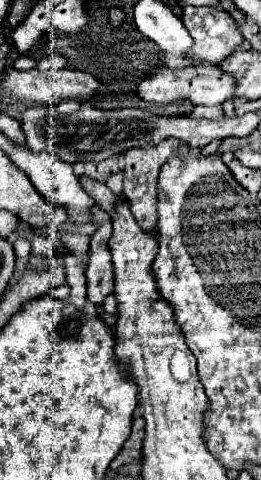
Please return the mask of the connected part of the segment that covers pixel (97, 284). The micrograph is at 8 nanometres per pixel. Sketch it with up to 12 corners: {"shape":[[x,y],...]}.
{"shape":[[92,207],[94,255],[88,257],[88,301],[102,303],[114,291],[108,249],[110,217]]}

